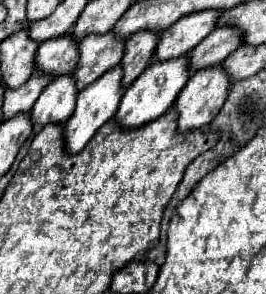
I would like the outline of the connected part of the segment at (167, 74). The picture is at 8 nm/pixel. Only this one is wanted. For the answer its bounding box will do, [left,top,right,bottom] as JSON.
[114,56,190,128]

